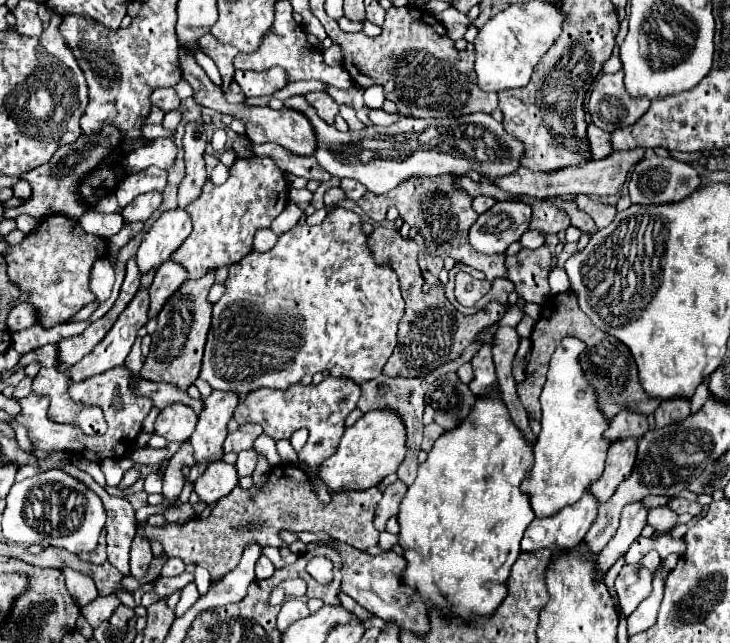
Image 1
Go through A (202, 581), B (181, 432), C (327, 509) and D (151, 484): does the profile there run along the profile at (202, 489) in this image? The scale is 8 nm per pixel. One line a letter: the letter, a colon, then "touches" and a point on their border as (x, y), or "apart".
A: apart
B: apart
C: touches (225, 495)
D: apart

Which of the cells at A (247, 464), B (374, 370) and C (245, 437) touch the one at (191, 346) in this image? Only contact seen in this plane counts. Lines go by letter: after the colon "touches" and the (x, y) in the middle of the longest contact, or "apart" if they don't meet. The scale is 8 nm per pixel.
A: apart
B: touches (206, 340)
C: apart

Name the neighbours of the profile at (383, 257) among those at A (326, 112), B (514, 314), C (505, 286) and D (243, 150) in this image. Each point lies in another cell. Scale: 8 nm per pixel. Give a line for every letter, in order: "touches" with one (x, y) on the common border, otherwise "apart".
A: apart
B: touches (502, 316)
C: touches (493, 301)
D: apart

